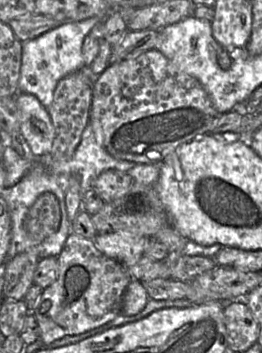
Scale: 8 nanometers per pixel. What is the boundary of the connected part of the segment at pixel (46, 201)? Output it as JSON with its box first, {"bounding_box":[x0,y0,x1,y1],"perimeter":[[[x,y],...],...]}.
{"bounding_box":[24,194,61,241],"perimeter":[[[41,194],[31,206],[24,221],[24,228],[31,238],[43,241],[56,233],[61,221],[60,205],[55,194]]]}

